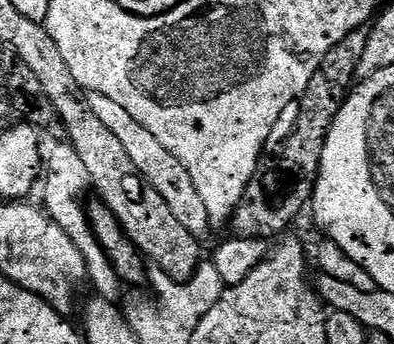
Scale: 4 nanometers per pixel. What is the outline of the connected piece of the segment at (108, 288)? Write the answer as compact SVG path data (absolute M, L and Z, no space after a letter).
M48 134L42 137L40 152L44 158L46 169L42 171L40 180L34 184L34 191L41 192L42 207L83 254L86 277L90 285L93 284L96 291L94 293L100 299L116 303L123 291L123 285L118 275L115 274L114 267L110 265L105 251L99 246L89 224L88 211L84 204L85 197L83 198L85 190L87 192L91 186L86 166L80 161L79 154L75 152L71 143L66 140L58 140Z

